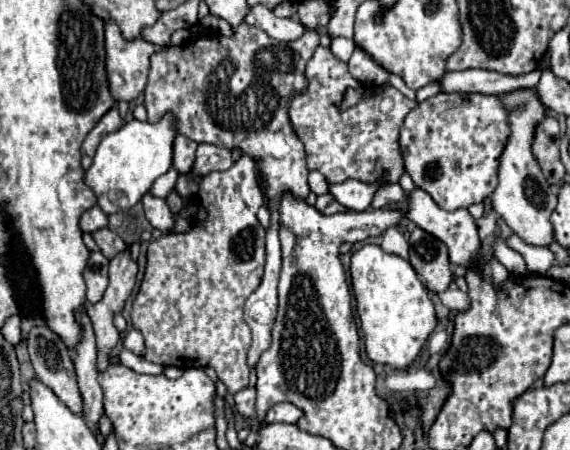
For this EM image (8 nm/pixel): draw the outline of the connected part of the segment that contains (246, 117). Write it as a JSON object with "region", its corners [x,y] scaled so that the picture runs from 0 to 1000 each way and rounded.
{"region":[[[421,51],[418,60],[407,60],[404,82],[347,82],[337,91],[323,91],[316,100],[288,104],[277,118],[263,122],[263,162],[260,184],[253,193],[253,238],[260,247],[260,269],[277,273],[291,251],[302,251],[309,260],[309,291],[323,304],[344,313],[344,318],[368,318],[393,331],[421,331],[428,344],[442,349],[449,362],[449,380],[460,393],[460,420],[470,442],[470,469],[474,469],[474,504],[467,509],[467,602],[460,616],[456,638],[435,660],[428,678],[428,709],[435,727],[442,731],[442,767],[435,776],[435,816],[449,816],[456,802],[456,789],[474,771],[474,740],[484,709],[484,678],[488,678],[488,611],[495,589],[495,562],[491,562],[491,447],[502,429],[516,433],[519,442],[537,442],[544,420],[537,407],[540,371],[537,371],[537,340],[533,322],[523,309],[509,260],[505,260],[505,233],[516,211],[537,202],[540,180],[533,171],[533,153],[551,122],[554,104],[561,100],[561,73],[554,64],[537,64],[537,73],[509,96],[488,96],[474,87],[463,69],[453,69],[449,60],[435,51]]]}

